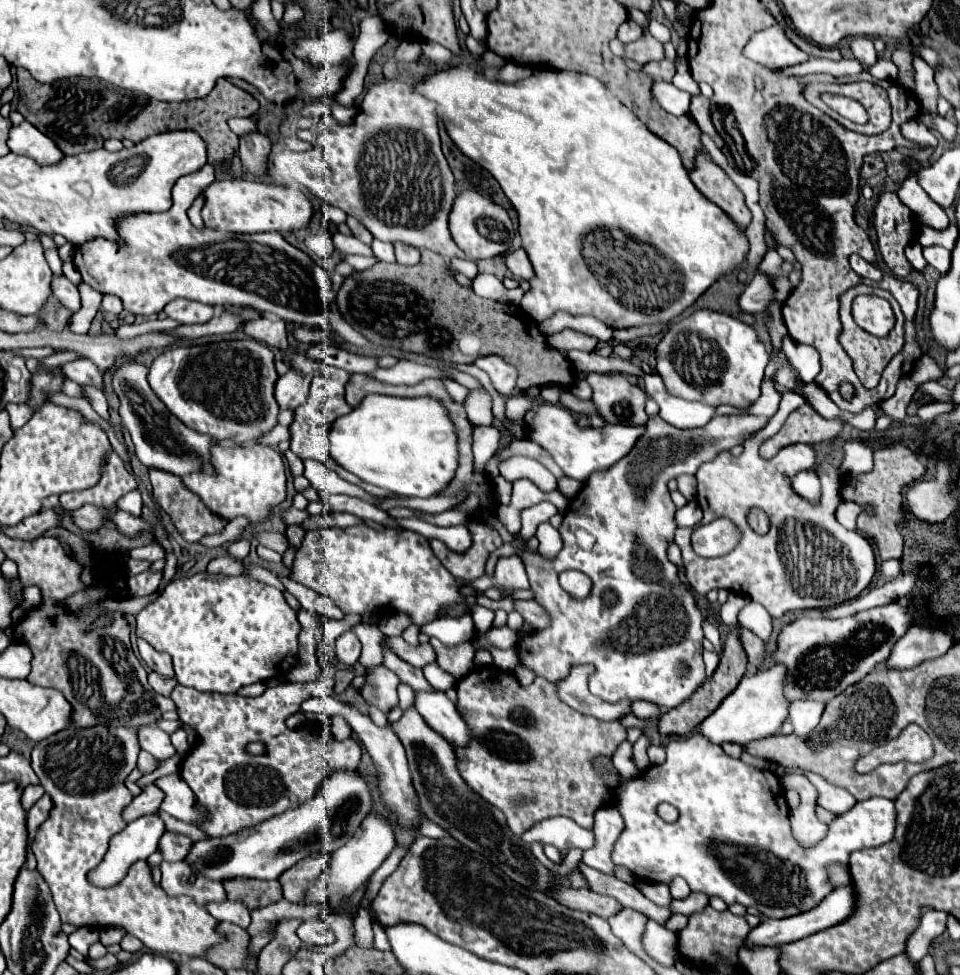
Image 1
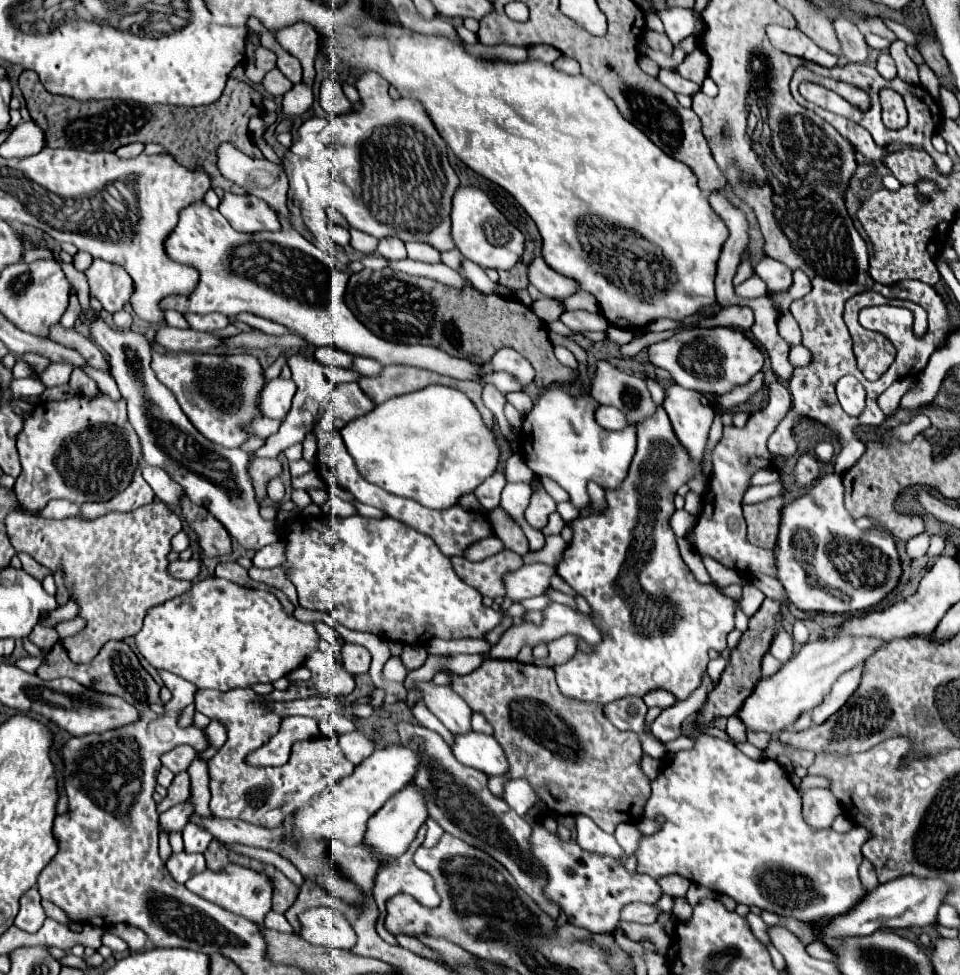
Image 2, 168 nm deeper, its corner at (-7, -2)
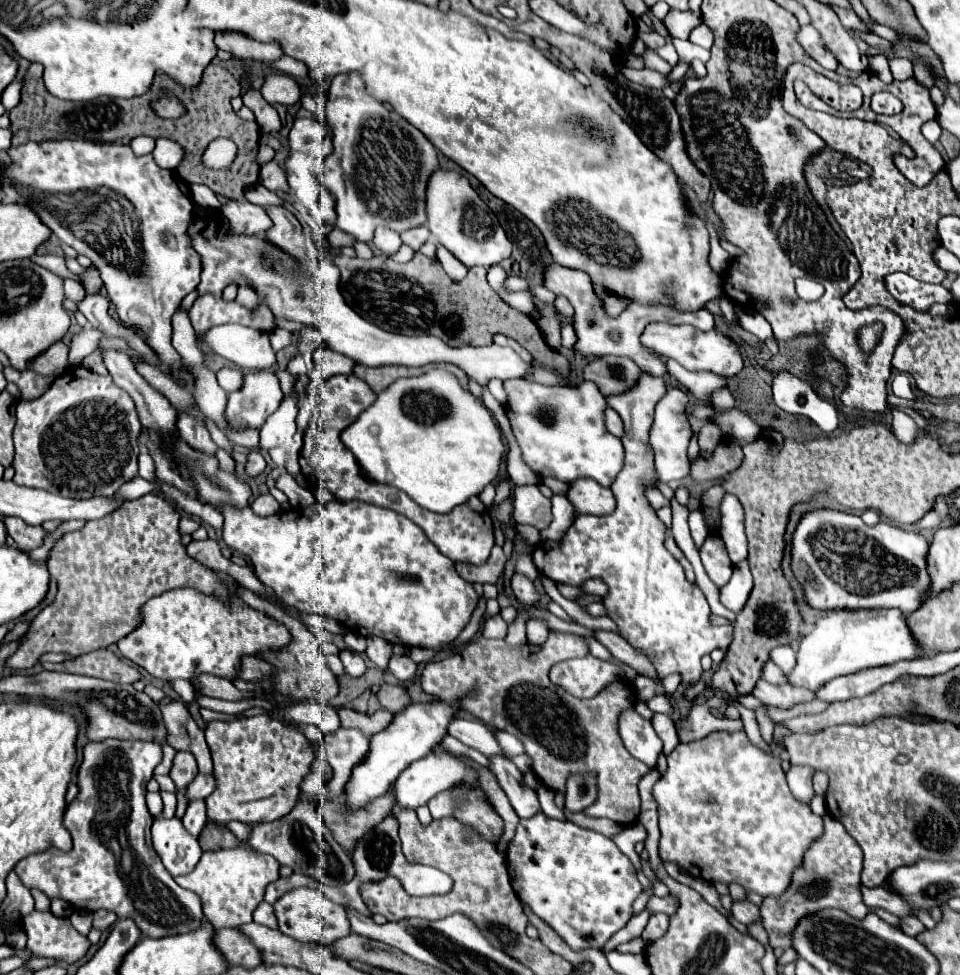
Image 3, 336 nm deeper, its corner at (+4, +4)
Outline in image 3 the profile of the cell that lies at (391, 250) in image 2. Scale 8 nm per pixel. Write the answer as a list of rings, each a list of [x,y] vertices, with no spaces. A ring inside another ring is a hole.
[[[378,227],[376,235],[374,235],[374,247],[380,249],[384,255],[392,255],[400,249],[402,241],[400,235],[388,227]]]

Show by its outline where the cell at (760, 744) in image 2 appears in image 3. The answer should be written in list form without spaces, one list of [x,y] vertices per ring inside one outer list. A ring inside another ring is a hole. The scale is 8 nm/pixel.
[[[692,705],[688,715],[676,721],[676,729],[678,739],[682,743],[690,743],[706,737],[712,731],[744,731],[744,725],[740,719],[732,721],[724,717],[722,719],[714,717],[706,705]]]

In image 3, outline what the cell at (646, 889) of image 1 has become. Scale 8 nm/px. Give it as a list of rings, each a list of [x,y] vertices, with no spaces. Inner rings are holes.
[[[536,813],[534,817],[518,823],[516,835],[508,845],[506,865],[516,895],[528,903],[530,909],[542,917],[568,945],[572,945],[572,949],[600,949],[618,929],[628,923],[632,917],[632,901],[642,893],[634,865],[612,839],[582,829],[570,821],[550,819],[544,813]]]

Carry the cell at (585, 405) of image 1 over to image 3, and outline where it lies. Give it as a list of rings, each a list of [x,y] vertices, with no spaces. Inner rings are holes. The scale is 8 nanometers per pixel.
[[[606,407],[606,411],[604,411],[604,419],[606,419],[606,427],[608,427],[608,431],[610,431],[612,435],[616,435],[616,437],[622,437],[622,419],[620,419],[620,415],[618,415],[614,409]]]

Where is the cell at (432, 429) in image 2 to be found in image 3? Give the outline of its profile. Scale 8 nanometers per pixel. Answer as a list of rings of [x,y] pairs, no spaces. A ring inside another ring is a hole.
[[[432,369],[420,377],[398,379],[384,389],[376,401],[342,431],[340,439],[354,453],[358,465],[370,479],[404,491],[412,501],[428,511],[450,513],[456,505],[468,501],[468,497],[482,493],[482,489],[498,477],[504,453],[502,433],[490,411],[482,405],[484,403],[480,399],[460,387],[452,373]]]

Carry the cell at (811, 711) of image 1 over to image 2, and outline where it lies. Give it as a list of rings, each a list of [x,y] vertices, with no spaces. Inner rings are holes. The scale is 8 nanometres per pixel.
[[[855,667],[853,671],[845,673],[845,675],[833,685],[829,697],[827,697],[821,705],[817,705],[817,707],[811,711],[815,725],[821,725],[823,721],[827,721],[833,713],[837,713],[837,711],[847,703],[847,699],[849,699],[849,697],[855,693],[855,689],[859,687],[863,669],[865,669],[865,667]]]

